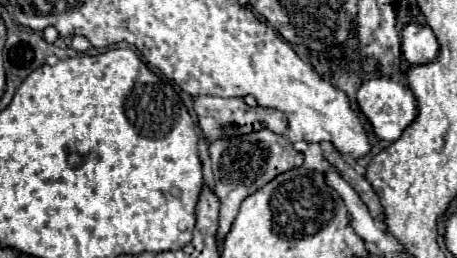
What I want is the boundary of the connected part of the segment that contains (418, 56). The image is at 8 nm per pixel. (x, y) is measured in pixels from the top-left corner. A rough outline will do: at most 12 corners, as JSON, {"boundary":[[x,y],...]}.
{"boundary":[[404,25],[400,47],[410,65],[430,63],[438,41],[428,25]]}

